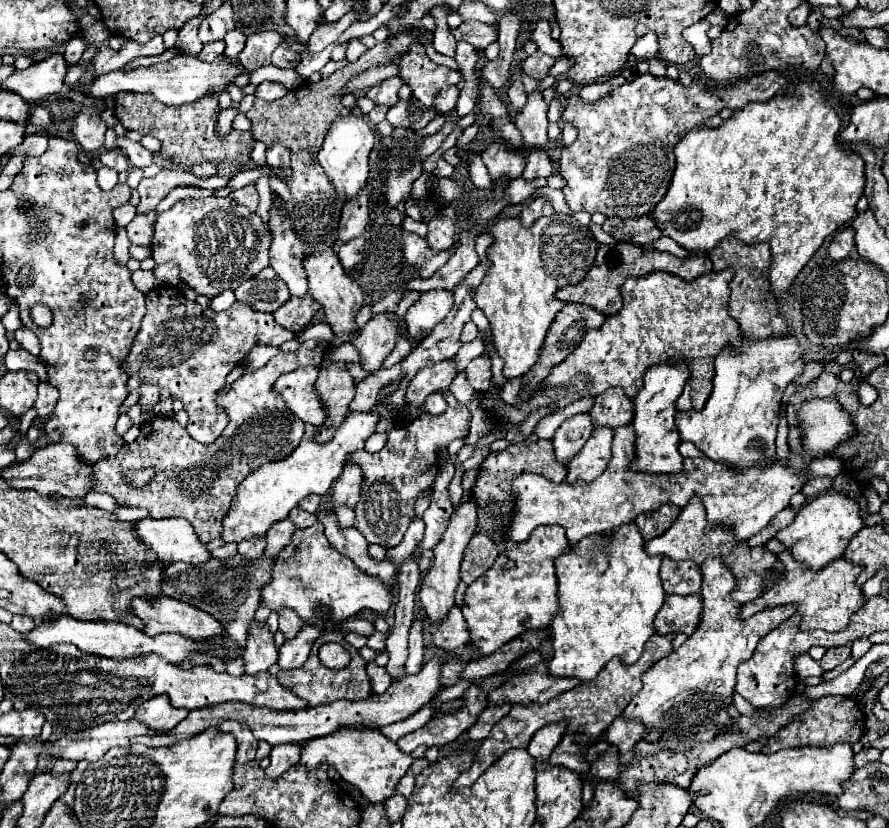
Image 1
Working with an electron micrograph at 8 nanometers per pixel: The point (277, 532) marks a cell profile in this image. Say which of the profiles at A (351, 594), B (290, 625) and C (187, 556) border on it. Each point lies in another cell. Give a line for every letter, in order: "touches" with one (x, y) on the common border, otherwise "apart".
A: touches (286, 543)
B: apart
C: apart

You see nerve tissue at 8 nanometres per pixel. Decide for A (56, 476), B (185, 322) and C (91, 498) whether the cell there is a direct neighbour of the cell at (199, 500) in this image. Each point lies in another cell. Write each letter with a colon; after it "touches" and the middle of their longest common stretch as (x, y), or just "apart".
A: touches (91, 476)
B: touches (223, 428)
C: touches (109, 494)

